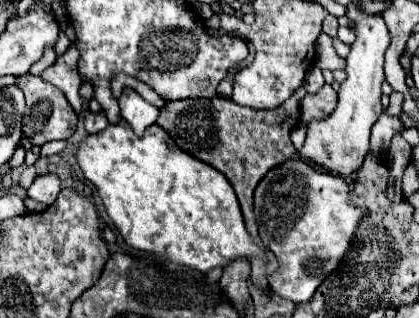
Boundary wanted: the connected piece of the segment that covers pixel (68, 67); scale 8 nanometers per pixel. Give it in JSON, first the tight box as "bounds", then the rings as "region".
{"bounds":[42,44,84,114],"region":[[[72,44],[68,46],[68,50],[64,54],[60,54],[56,58],[56,62],[52,66],[48,66],[44,72],[42,72],[42,78],[50,84],[54,84],[56,88],[60,88],[64,92],[64,96],[68,98],[70,106],[74,108],[76,114],[82,112],[84,108],[84,102],[80,100],[80,86],[82,86],[82,80],[80,80],[80,74],[78,74],[78,48]]]}

